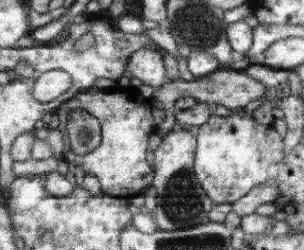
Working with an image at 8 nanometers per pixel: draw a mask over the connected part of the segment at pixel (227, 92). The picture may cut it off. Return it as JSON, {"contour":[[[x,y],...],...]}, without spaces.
{"contour":[[[223,68],[213,74],[200,77],[199,80],[189,81],[181,78],[170,81],[164,84],[163,87],[157,89],[155,98],[157,98],[165,106],[164,111],[166,115],[165,121],[158,126],[157,133],[161,138],[165,136],[177,126],[177,104],[179,98],[185,98],[187,95],[196,96],[199,101],[206,103],[219,103],[228,107],[229,109],[237,110],[251,104],[253,100],[259,100],[268,96],[271,90],[269,84],[250,75],[246,70]]]}

